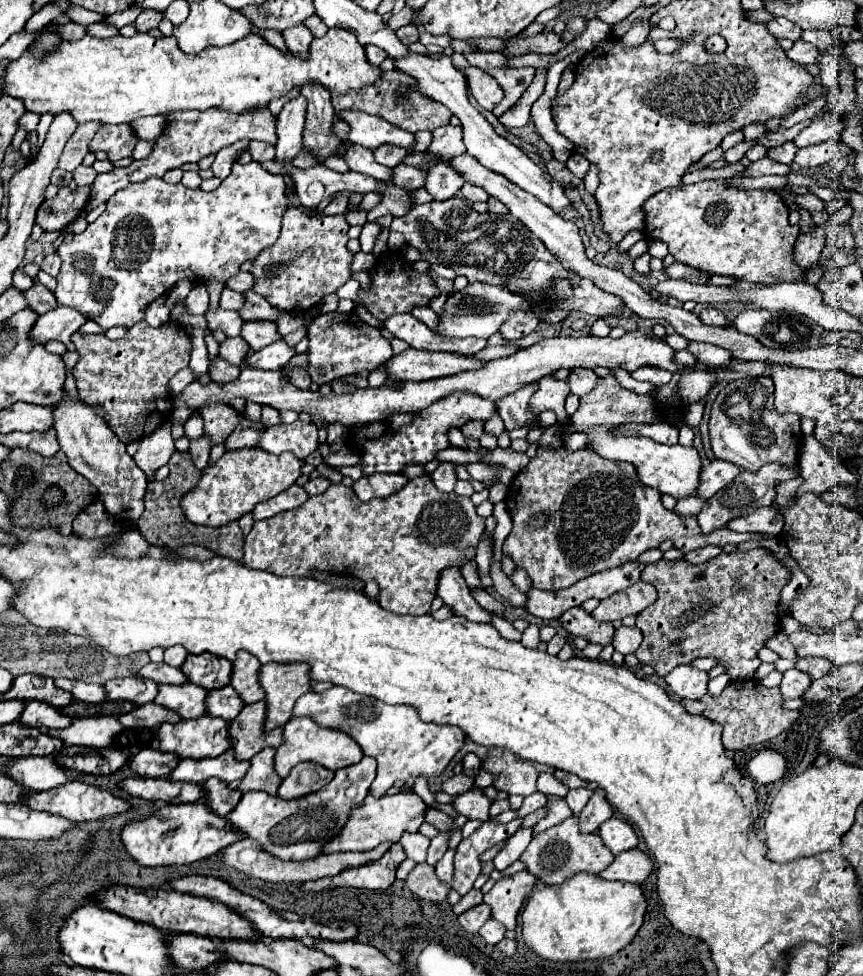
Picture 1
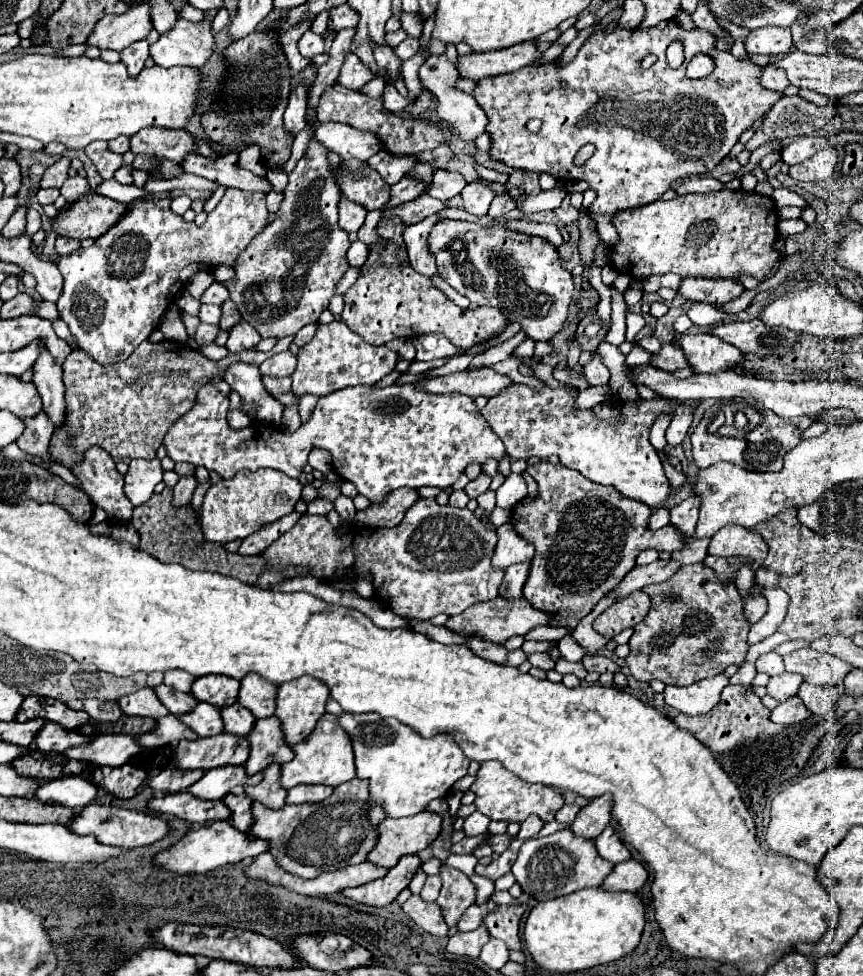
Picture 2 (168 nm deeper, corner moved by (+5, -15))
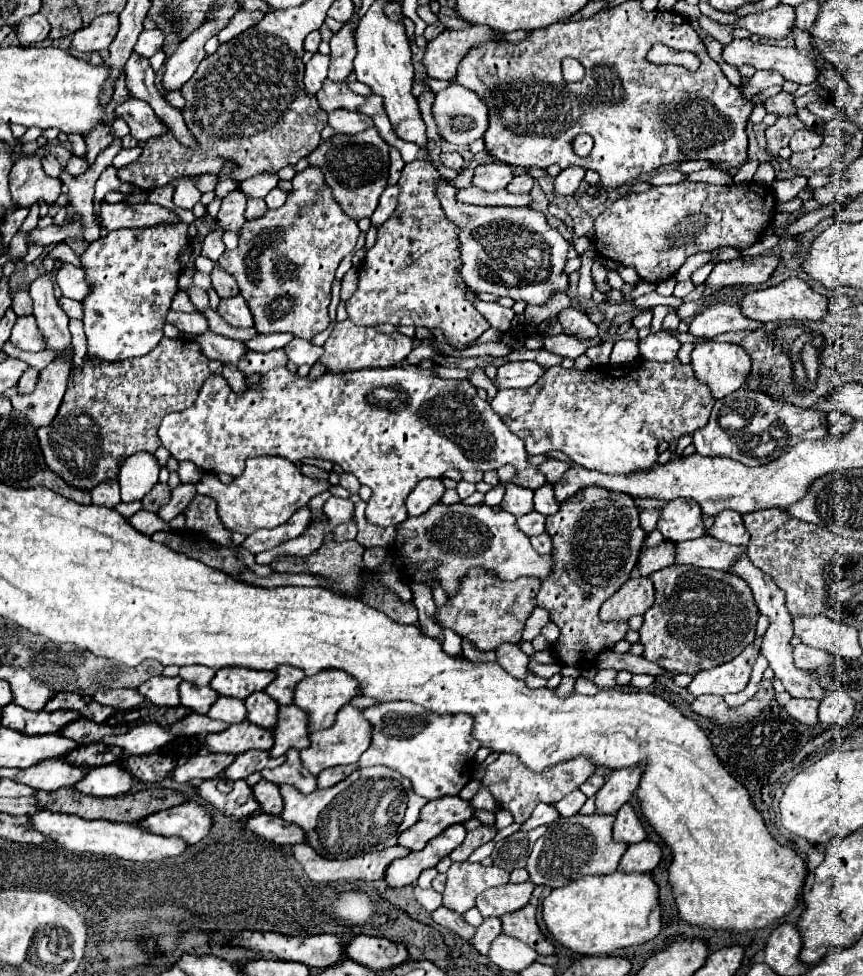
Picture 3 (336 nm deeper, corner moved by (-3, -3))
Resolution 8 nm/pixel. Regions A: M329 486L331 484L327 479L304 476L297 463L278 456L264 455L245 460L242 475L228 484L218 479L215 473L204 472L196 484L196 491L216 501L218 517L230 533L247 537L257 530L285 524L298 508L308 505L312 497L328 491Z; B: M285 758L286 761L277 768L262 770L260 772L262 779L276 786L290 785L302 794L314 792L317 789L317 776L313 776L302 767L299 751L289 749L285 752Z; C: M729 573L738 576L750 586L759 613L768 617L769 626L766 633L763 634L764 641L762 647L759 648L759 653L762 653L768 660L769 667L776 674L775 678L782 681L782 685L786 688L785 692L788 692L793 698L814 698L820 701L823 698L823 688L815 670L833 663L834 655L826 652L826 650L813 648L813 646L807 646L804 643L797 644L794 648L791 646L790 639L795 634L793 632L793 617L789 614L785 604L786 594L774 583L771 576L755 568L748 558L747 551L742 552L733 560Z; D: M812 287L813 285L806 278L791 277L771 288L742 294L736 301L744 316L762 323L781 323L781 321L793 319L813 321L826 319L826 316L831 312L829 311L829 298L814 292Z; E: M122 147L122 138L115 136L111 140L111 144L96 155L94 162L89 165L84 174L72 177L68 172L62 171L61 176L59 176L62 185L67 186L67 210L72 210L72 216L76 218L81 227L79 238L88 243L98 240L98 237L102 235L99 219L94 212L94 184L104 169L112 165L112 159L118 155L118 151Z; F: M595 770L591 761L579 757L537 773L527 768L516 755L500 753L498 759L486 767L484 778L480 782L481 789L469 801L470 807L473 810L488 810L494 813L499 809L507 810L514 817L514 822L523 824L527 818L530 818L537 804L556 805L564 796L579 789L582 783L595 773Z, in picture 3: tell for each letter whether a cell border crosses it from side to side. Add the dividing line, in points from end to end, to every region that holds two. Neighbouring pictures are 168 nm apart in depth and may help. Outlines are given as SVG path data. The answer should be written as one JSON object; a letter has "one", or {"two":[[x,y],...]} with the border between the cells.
{"A":"one","B":"one","C":{"two":[[793,648],[793,662],[798,667],[814,671]]},"D":"one","E":"one","F":{"two":[[481,788],[484,787],[488,791],[499,808]]}}

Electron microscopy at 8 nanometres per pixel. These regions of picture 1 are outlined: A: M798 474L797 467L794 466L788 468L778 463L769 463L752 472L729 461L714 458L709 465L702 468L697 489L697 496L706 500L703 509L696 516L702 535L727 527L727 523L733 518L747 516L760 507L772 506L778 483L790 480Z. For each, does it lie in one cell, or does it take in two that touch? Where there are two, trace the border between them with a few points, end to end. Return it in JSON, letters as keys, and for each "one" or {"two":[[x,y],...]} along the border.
{"A":{"two":[[744,470],[712,496],[705,499]]}}

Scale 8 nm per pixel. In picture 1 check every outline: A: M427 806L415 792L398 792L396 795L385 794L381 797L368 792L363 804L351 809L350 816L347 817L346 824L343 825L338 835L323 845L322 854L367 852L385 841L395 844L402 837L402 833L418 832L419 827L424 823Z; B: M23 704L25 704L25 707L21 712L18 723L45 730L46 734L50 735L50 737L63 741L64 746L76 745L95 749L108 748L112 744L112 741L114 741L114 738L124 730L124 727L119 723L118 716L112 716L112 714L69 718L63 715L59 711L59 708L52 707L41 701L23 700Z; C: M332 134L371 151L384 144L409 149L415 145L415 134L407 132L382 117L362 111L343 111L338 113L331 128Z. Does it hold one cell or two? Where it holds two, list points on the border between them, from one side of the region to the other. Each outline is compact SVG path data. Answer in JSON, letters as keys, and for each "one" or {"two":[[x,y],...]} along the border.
{"A":"one","B":{"two":[[72,718],[70,723],[62,728],[46,727],[44,729]]},"C":{"two":[[337,116],[347,123],[348,139]]}}

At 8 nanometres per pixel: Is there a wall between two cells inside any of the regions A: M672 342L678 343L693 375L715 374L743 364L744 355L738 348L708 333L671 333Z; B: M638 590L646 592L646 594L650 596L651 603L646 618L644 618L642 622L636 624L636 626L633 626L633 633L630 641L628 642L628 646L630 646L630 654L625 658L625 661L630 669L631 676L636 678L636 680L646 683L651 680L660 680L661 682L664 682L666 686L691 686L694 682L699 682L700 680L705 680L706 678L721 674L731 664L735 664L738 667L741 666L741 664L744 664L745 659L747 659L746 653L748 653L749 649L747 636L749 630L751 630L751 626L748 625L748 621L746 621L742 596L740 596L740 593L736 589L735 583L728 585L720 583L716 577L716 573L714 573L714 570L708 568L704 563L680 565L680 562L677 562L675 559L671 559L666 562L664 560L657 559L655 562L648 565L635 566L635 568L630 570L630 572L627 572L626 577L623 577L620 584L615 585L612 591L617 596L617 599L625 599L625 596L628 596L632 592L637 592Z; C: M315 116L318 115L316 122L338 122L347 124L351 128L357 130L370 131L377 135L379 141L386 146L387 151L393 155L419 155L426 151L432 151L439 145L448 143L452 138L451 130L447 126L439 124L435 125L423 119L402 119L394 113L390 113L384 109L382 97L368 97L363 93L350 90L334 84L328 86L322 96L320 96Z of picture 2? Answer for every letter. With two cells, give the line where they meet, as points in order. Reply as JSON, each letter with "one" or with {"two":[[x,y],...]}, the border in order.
{"A":"one","B":{"two":[[681,565],[664,581],[645,585],[641,589]]},"C":"one"}

